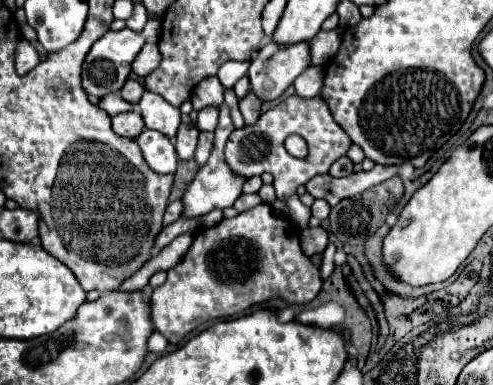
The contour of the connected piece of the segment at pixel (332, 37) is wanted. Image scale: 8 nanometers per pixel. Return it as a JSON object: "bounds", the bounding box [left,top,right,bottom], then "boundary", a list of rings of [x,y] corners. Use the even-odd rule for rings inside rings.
{"bounds":[310,30,340,64],"boundary":[[[320,30],[310,40],[312,64],[328,64],[328,60],[332,60],[338,48],[340,48],[340,30],[330,30],[330,32]]]}

